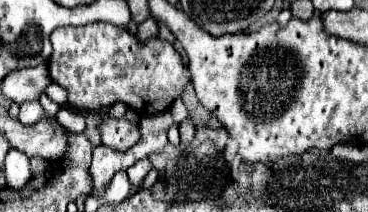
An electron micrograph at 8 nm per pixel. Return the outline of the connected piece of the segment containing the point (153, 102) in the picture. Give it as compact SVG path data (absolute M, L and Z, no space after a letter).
M106 21L82 27L60 27L50 35L50 41L54 47L48 59L50 75L54 83L66 87L68 103L82 111L96 111L122 101L140 117L162 113L172 107L174 99L178 99L190 83L190 71L170 43L158 37L140 43L126 27Z

